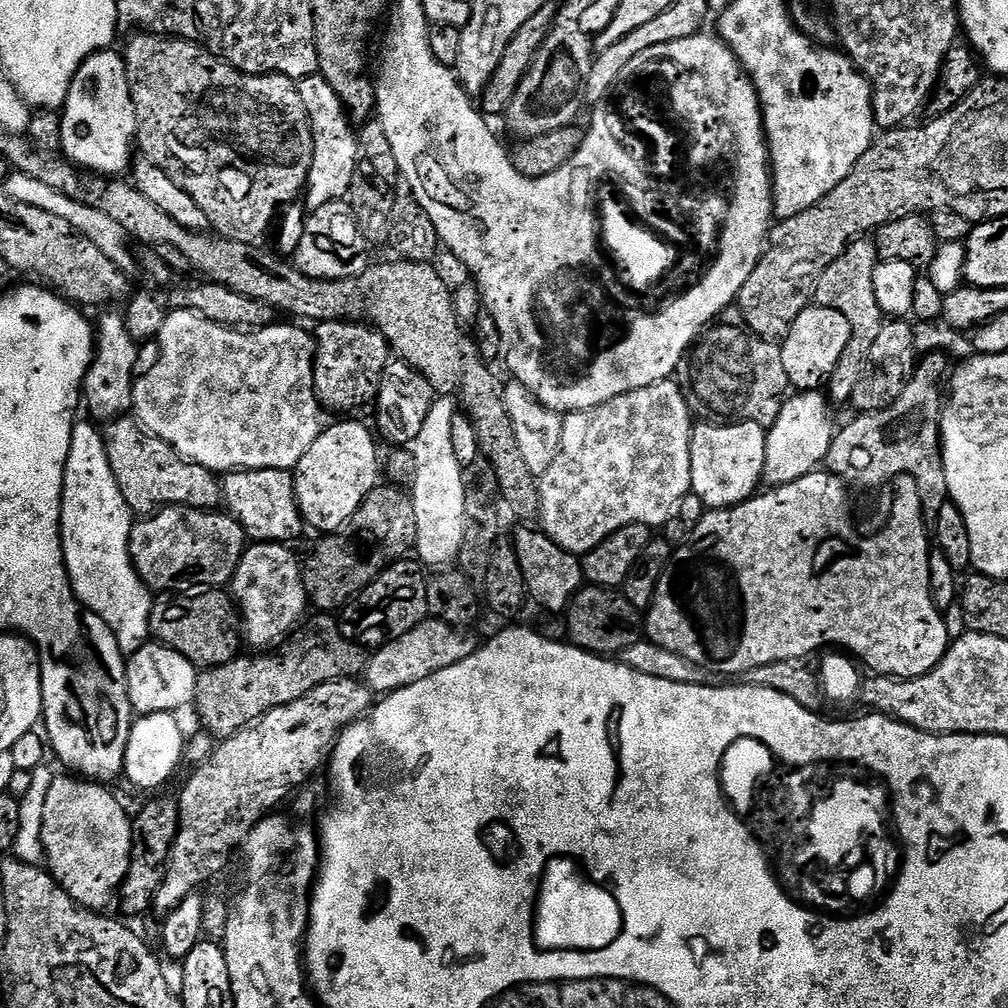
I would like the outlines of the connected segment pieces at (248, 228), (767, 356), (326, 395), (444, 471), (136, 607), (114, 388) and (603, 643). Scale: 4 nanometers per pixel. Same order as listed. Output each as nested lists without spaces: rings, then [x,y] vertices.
[[[136,34],[128,44],[128,49],[123,49],[124,65],[126,66],[126,78],[130,86],[130,94],[136,111],[136,139],[135,143],[142,151],[143,159],[154,162],[161,170],[166,170],[202,210],[206,210],[206,218],[210,218],[212,228],[225,240],[237,240],[247,244],[259,245],[260,239],[268,232],[268,227],[277,219],[278,213],[285,206],[301,199],[308,183],[310,174],[310,162],[314,154],[314,142],[312,141],[312,127],[306,114],[306,106],[302,106],[300,89],[297,81],[288,76],[269,74],[267,76],[250,76],[246,72],[240,72],[232,65],[224,63],[215,52],[209,52],[203,44],[195,40],[181,40],[179,38],[165,38],[155,34]]]
[[[720,324],[709,327],[695,341],[690,352],[688,364],[688,376],[692,379],[691,395],[701,400],[712,412],[717,412],[717,417],[727,418],[732,422],[745,420],[770,426],[782,414],[782,406],[790,396],[790,385],[786,374],[786,365],[782,363],[782,350],[780,344],[764,340],[748,331],[743,326],[735,328],[732,324]]]
[[[325,320],[314,328],[316,341],[316,369],[314,370],[314,386],[316,396],[325,409],[340,412],[336,414],[352,414],[355,408],[371,401],[380,390],[386,366],[390,363],[390,349],[386,338],[378,329],[364,322],[350,320]]]
[[[440,394],[433,399],[422,431],[410,445],[417,466],[410,485],[416,519],[414,552],[421,565],[429,564],[435,570],[455,565],[460,559],[466,526],[466,498],[470,491],[469,485],[464,485],[465,465],[458,462],[452,445],[452,423],[458,415],[458,404],[453,397],[451,400],[444,395],[448,394]]]
[[[87,423],[73,424],[70,454],[66,458],[62,510],[60,511],[60,537],[64,551],[64,565],[68,571],[68,581],[71,582],[72,589],[76,592],[77,601],[83,604],[87,611],[98,614],[102,618],[102,622],[106,622],[110,626],[121,652],[131,654],[138,651],[149,639],[149,620],[154,596],[140,580],[130,558],[128,547],[130,546],[134,513],[129,508],[126,498],[122,498],[122,490],[118,490],[118,482],[110,470],[101,429],[95,423]]]
[[[108,310],[100,320],[100,328],[94,332],[92,365],[84,376],[82,400],[92,411],[91,419],[96,422],[111,422],[132,412],[132,386],[136,370],[137,341],[130,338],[124,326],[124,317],[119,311]]]
[[[585,586],[576,593],[566,613],[568,619],[568,636],[575,647],[586,652],[594,652],[605,658],[634,646],[645,635],[646,628],[642,623],[642,612],[625,598],[623,591],[614,588],[597,588]]]

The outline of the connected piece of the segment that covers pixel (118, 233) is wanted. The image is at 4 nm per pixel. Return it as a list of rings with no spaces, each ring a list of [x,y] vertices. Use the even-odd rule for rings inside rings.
[[[17,172],[11,173],[8,179],[3,181],[2,190],[5,195],[20,204],[35,206],[48,214],[57,215],[58,218],[70,222],[75,229],[78,229],[90,242],[94,243],[94,246],[102,254],[105,254],[106,258],[109,258],[119,269],[122,269],[125,275],[132,276],[134,272],[137,273],[138,261],[132,249],[132,239],[126,234],[125,227],[120,222],[115,222],[114,218],[110,218],[108,214],[103,214],[97,208],[90,207],[89,204],[70,199],[70,197],[62,195],[60,191],[54,190],[53,187],[46,186],[45,183],[38,182],[37,179]]]

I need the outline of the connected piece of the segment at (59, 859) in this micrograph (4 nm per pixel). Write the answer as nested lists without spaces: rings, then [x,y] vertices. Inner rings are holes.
[[[56,774],[47,791],[43,807],[41,842],[47,871],[66,890],[74,902],[92,912],[103,913],[118,900],[120,887],[132,861],[132,816],[120,805],[120,800],[111,792],[111,787],[76,774]]]

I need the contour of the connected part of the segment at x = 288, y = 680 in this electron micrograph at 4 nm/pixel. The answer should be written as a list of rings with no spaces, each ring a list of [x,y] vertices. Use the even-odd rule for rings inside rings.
[[[316,614],[308,622],[275,650],[265,651],[265,656],[240,654],[225,664],[205,667],[197,675],[194,709],[204,723],[203,731],[213,738],[233,736],[270,710],[286,706],[286,702],[298,702],[298,698],[326,682],[363,677],[369,649],[346,638],[335,615]]]

